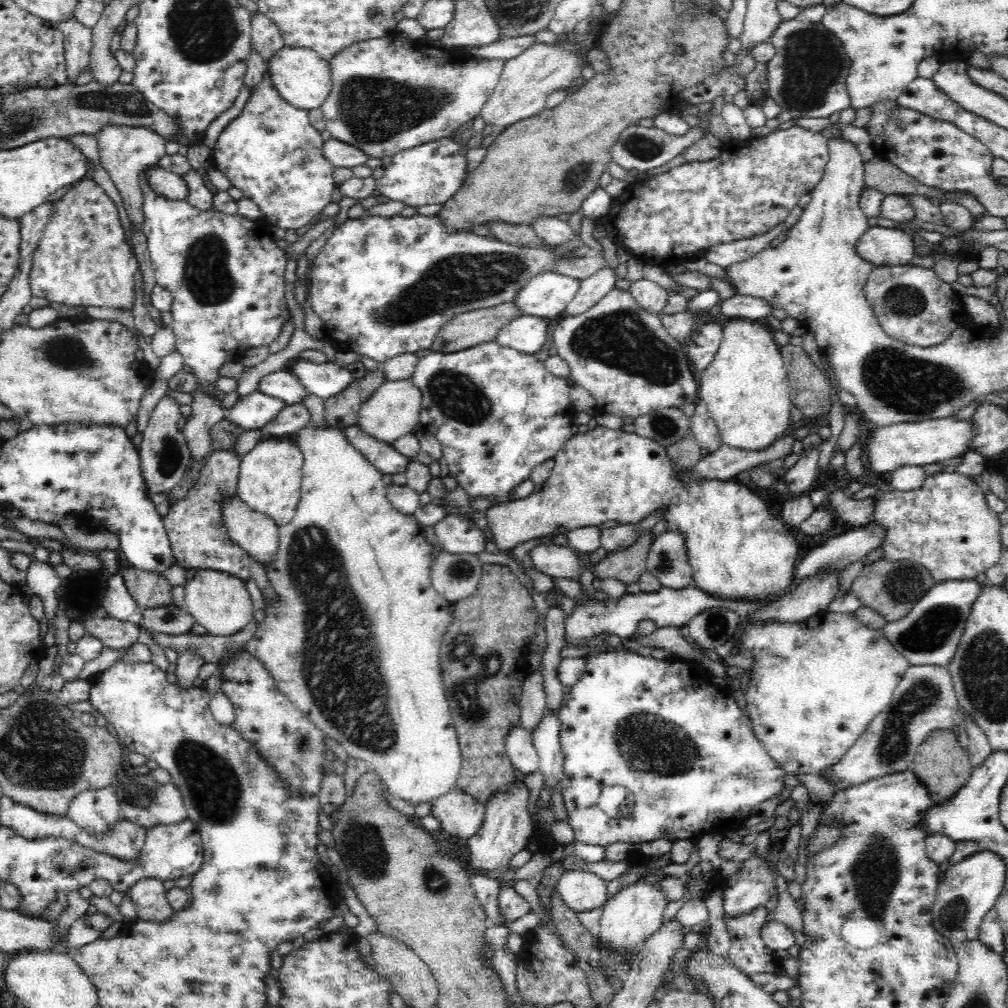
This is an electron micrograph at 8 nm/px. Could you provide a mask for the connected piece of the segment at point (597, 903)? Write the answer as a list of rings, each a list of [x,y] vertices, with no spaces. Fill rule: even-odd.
[[[566,870],[555,891],[574,912],[601,907],[607,898],[607,881],[588,871]]]

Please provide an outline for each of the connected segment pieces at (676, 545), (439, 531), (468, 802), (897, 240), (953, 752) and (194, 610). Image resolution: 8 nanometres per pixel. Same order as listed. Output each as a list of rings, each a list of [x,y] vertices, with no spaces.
[[[668,527],[653,538],[646,566],[663,587],[678,590],[692,585],[693,568],[689,563],[685,536],[679,530]]]
[[[453,515],[444,516],[436,522],[436,546],[450,553],[470,553],[477,555],[484,550],[486,537],[472,520],[463,520]]]
[[[456,786],[434,798],[429,805],[429,814],[438,819],[444,832],[452,836],[469,839],[482,826],[484,803]]]
[[[870,227],[857,242],[857,253],[878,266],[910,266],[916,256],[913,237],[902,229]]]
[[[946,728],[932,730],[920,744],[919,752],[909,768],[925,783],[932,797],[933,804],[944,802],[954,794],[958,788],[962,788],[968,777],[971,775],[969,757],[966,751],[960,746],[956,733]]]
[[[199,570],[191,579],[187,579],[183,588],[187,613],[192,616],[194,622],[202,625],[208,634],[231,638],[253,620],[254,605],[252,605],[250,593],[246,589],[246,582],[233,574],[218,570]]]

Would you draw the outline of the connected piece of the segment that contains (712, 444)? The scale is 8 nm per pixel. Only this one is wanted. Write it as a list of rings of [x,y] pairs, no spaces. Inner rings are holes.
[[[699,399],[696,403],[696,412],[694,412],[694,415],[689,419],[691,422],[691,432],[700,450],[702,448],[706,450],[706,456],[708,456],[716,452],[716,450],[724,444],[716,421],[712,419],[708,413],[706,403]]]

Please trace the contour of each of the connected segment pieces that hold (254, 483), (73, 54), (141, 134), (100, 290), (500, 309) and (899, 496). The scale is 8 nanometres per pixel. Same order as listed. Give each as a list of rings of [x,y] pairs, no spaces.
[[[265,440],[241,457],[237,493],[254,511],[267,514],[278,526],[289,523],[301,499],[303,454],[293,441]]]
[[[75,18],[61,22],[59,29],[63,34],[66,73],[66,82],[62,85],[74,84],[78,76],[89,69],[92,29]]]
[[[126,125],[121,127],[105,126],[102,132],[96,134],[96,139],[98,139],[102,167],[110,175],[110,179],[114,181],[114,185],[122,197],[122,203],[124,203],[124,209],[126,209],[128,214],[128,220],[133,229],[142,231],[144,216],[143,197],[138,181],[139,171],[155,163],[157,164],[158,160],[167,154],[165,152],[167,142],[152,130],[142,127],[127,127]]]
[[[82,180],[68,190],[66,196],[54,206],[54,214],[44,229],[38,248],[34,251],[30,286],[34,297],[45,298],[78,308],[106,306],[128,308],[134,302],[134,273],[138,268],[137,258],[124,239],[124,228],[113,201],[95,182]]]
[[[515,301],[457,314],[437,332],[431,350],[450,354],[477,344],[492,342],[501,328],[520,315],[522,312]]]
[[[940,471],[925,478],[923,485],[908,492],[886,490],[876,498],[872,521],[883,524],[887,535],[883,545],[886,560],[913,560],[925,566],[936,583],[972,580],[976,574],[997,565],[1002,558],[998,514],[989,509],[984,491],[973,477],[957,472]]]

